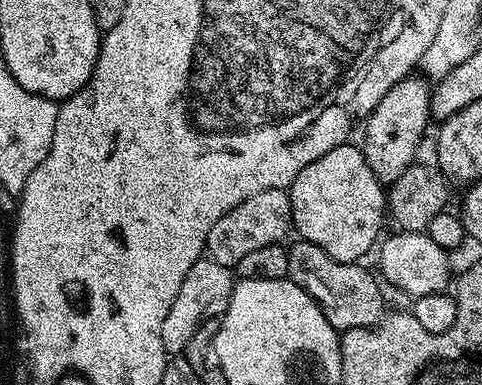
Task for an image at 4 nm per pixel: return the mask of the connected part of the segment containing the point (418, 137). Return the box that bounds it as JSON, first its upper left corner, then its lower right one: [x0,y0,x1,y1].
[361,76,432,184]

